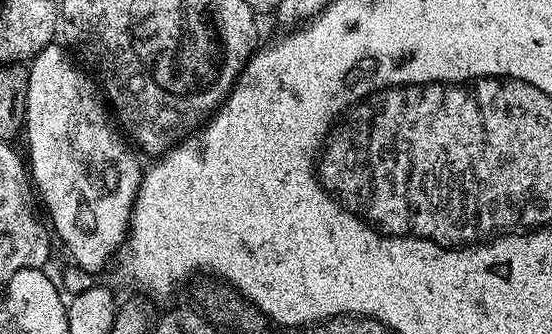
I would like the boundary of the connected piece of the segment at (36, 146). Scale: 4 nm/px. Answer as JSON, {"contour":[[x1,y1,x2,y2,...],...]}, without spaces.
{"contour":[[58,46,41,49,41,53,37,53,29,63,25,120,29,175,33,180,34,190,35,187,39,190,39,195,51,214,50,226,53,231,55,226,60,241,67,246,67,251,75,258,76,265,83,271,99,271,114,257,115,250,124,246,131,221,131,209,139,192,141,166,139,167,135,160,136,152,123,148,124,136,114,126,111,128,107,124,109,111,92,76,82,66,75,67,76,60,62,46]]}

